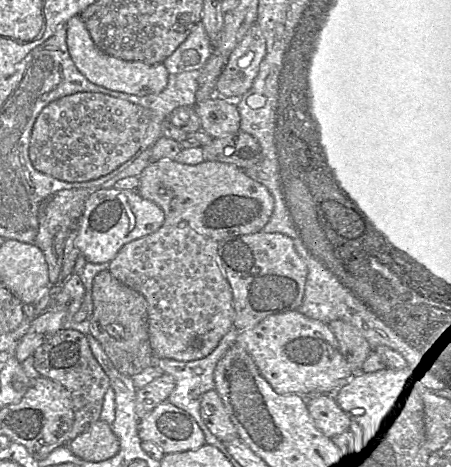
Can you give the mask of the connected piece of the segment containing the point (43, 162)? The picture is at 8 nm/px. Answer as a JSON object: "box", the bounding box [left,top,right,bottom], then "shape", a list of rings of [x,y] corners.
{"box":[29,92,153,182],"shape":[[[78,92],[45,106],[37,117],[29,158],[40,172],[65,182],[97,179],[117,169],[140,150],[153,112],[99,92]]]}

